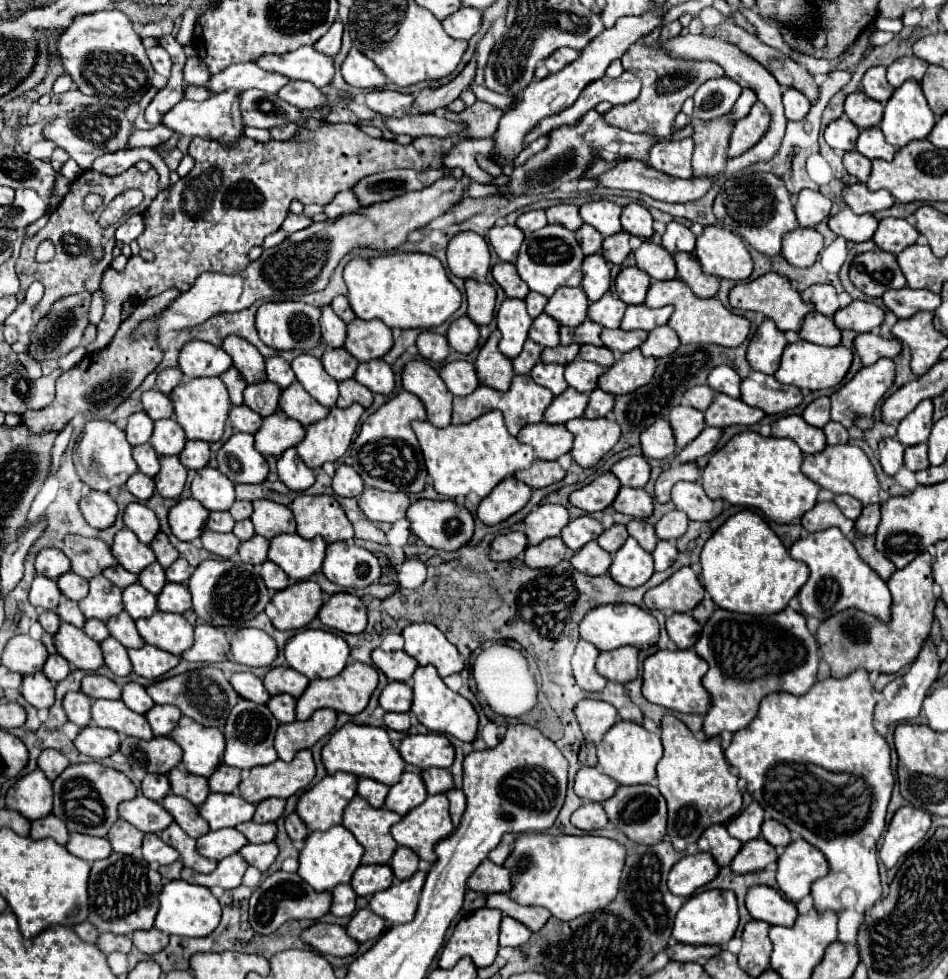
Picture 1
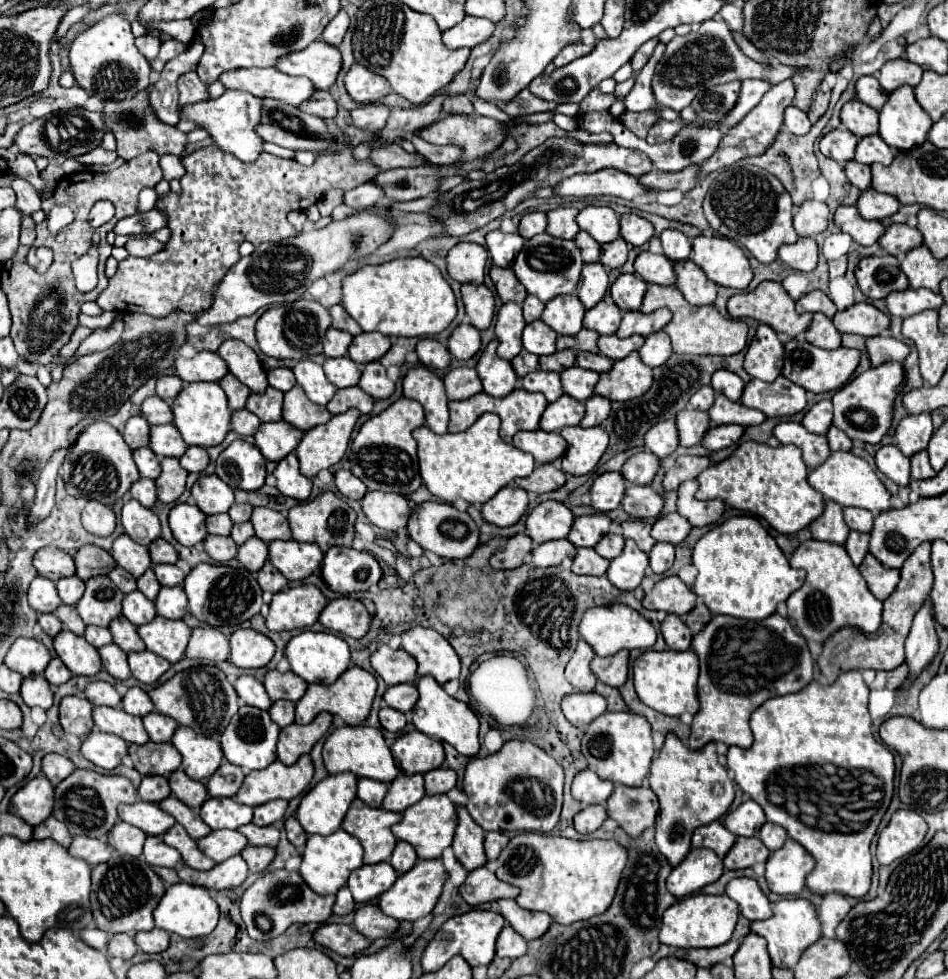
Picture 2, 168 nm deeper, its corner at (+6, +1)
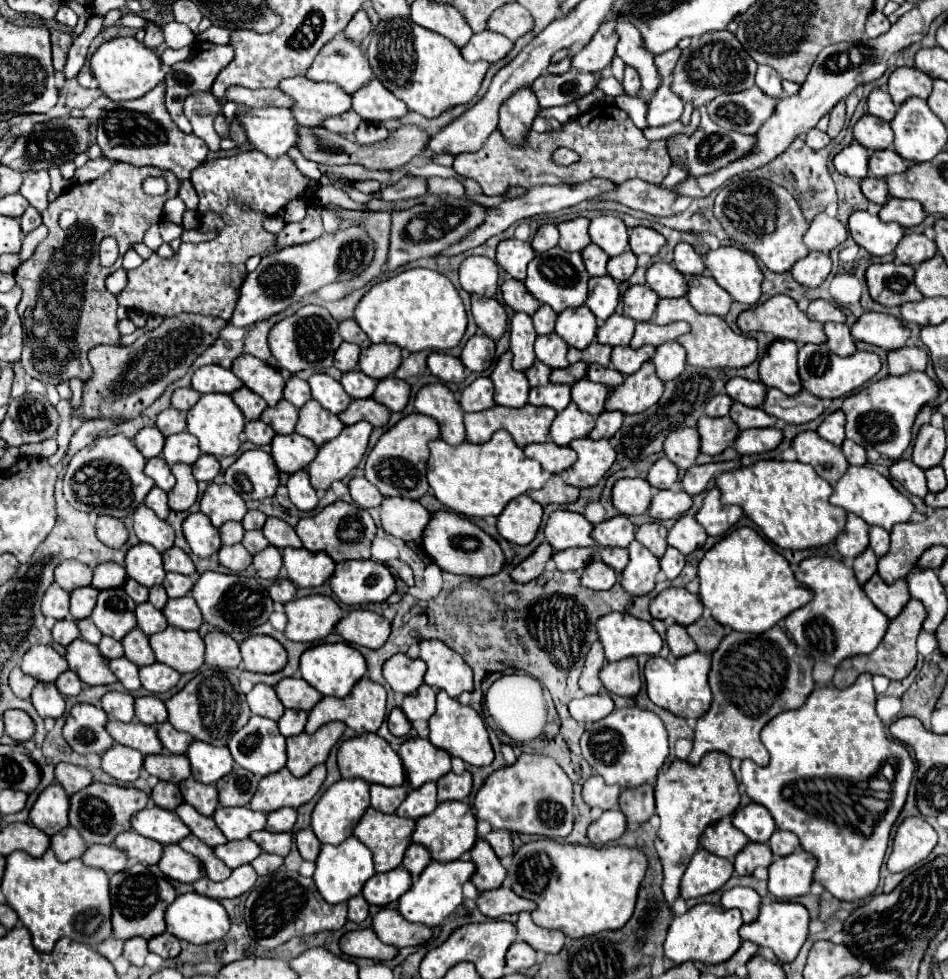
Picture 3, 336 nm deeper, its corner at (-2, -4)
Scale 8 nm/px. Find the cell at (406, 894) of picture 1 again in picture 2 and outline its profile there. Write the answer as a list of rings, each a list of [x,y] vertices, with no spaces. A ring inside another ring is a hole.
[[[419,859],[411,871],[399,875],[395,885],[379,897],[379,907],[385,915],[397,921],[417,921],[435,909],[447,877],[449,873],[441,859]]]

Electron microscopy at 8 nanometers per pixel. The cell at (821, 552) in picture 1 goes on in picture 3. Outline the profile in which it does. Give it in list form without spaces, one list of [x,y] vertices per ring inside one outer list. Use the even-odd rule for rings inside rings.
[[[809,556],[797,566],[795,578],[813,590],[813,600],[785,618],[785,630],[797,644],[799,654],[815,662],[837,666],[841,660],[853,654],[871,654],[879,646],[889,618],[883,616],[883,612],[879,612],[871,600],[867,600],[867,594],[857,582],[853,568],[829,556]]]

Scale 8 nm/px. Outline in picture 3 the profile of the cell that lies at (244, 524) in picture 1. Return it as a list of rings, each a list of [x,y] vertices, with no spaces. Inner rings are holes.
[[[249,530],[249,532],[245,532],[245,536],[243,536],[243,542],[241,542],[251,554],[257,554],[259,550],[263,550],[263,548],[267,548],[267,538],[263,536],[263,532],[261,530]]]

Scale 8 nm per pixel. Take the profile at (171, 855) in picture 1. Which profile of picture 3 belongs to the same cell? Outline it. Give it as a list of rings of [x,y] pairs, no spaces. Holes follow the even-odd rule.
[[[169,844],[163,848],[163,856],[159,860],[159,870],[177,882],[195,882],[205,876],[203,864],[177,844]]]

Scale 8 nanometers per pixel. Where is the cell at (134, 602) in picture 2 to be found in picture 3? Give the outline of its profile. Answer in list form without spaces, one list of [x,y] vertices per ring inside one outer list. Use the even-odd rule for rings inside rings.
[[[143,602],[143,604],[137,604],[137,626],[147,634],[157,634],[161,630],[167,628],[167,620],[163,616],[161,610],[157,610],[151,602]]]

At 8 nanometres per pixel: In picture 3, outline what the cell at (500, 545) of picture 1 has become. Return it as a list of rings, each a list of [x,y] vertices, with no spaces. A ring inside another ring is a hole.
[[[547,542],[539,544],[531,556],[527,556],[521,564],[517,564],[511,570],[511,578],[515,582],[529,582],[529,580],[537,578],[543,572],[545,562],[551,558],[551,554],[553,554],[553,548]]]

